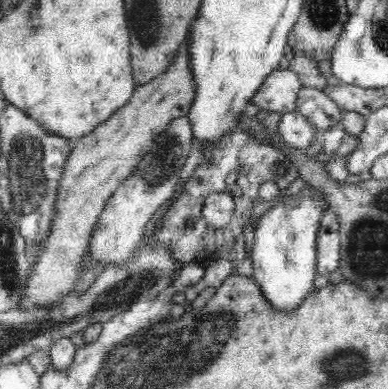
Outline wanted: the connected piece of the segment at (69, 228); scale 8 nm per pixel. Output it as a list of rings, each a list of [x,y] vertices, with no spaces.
[[[190,32],[165,72],[145,85],[137,86],[129,103],[99,123],[95,131],[73,143],[61,174],[52,233],[47,241],[39,243],[38,259],[29,265],[32,274],[29,275],[25,303],[21,303],[21,309],[53,308],[59,306],[68,294],[75,292],[77,280],[83,271],[81,259],[85,259],[86,251],[89,251],[89,237],[97,227],[97,217],[101,215],[106,201],[131,175],[158,135],[171,122],[190,112],[196,98],[197,83],[192,73],[189,45]]]

